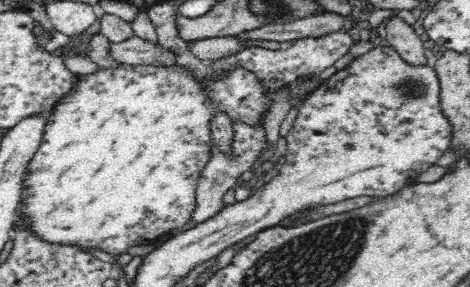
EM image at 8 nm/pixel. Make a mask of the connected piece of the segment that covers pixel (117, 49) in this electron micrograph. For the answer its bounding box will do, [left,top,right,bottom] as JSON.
[109,35,177,67]

